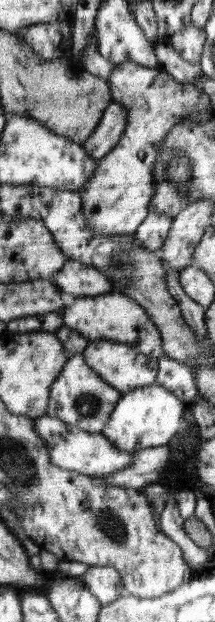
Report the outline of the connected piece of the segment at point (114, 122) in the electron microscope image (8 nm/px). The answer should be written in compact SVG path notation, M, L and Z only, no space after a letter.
M114 102L105 109L93 134L82 143L89 157L99 161L116 146L126 127L127 112L124 109L126 108Z

